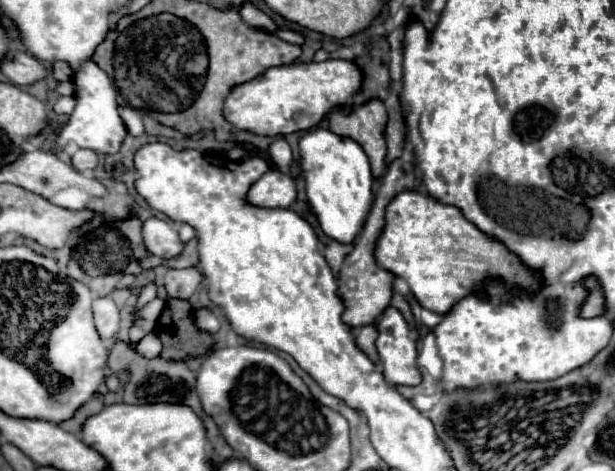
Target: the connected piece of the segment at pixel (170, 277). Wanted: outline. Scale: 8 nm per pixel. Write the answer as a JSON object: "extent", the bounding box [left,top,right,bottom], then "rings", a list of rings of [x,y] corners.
{"extent":[165,268,201,300],"rings":[[[171,268],[165,274],[165,288],[171,298],[181,298],[181,300],[191,298],[199,282],[201,282],[199,268],[185,268],[185,270]]]}

